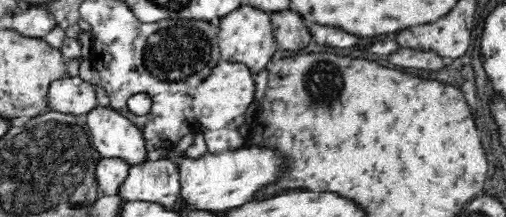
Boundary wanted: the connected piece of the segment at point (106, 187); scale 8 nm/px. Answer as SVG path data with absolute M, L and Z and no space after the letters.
M118 158L100 159L95 166L96 195L113 197L118 194L128 175L128 165Z

